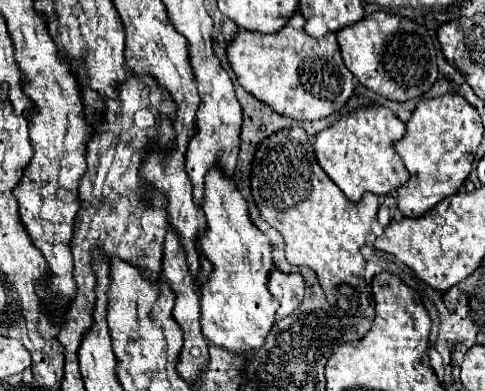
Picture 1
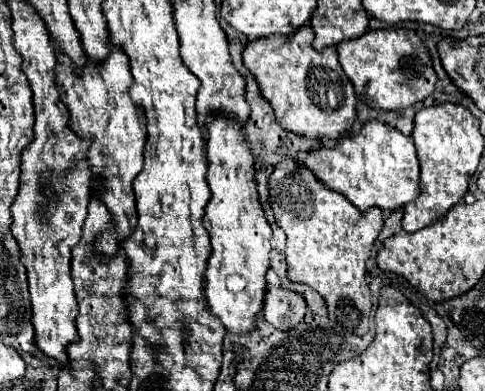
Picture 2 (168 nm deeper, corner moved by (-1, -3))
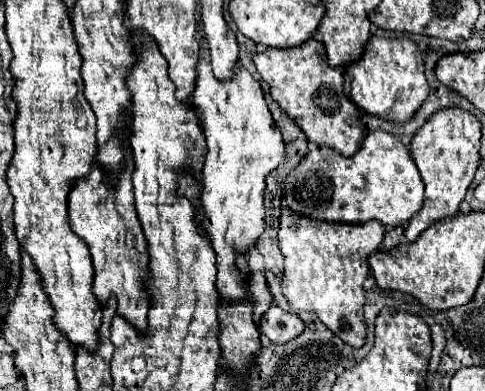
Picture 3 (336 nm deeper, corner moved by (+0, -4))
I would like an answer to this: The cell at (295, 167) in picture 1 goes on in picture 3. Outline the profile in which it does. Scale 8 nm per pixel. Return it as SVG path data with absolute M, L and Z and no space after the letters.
M282 208L280 214L280 232L278 242L284 254L284 280L282 292L292 310L310 310L344 342L354 348L360 348L366 340L366 322L364 322L364 288L362 282L370 274L368 256L378 250L382 244L386 228L380 222L366 222L364 226L352 226L344 222L316 222L312 218L302 218L290 208Z

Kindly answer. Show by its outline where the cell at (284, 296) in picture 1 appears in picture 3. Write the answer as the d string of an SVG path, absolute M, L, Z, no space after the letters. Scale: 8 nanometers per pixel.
M270 306L262 320L260 330L276 344L284 344L292 338L296 338L304 330L304 322L298 318L298 314L282 310L280 306Z

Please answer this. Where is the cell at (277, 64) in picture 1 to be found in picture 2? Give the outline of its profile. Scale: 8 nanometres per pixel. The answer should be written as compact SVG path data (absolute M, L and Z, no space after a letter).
M299 29L293 37L263 37L247 43L243 63L255 75L265 99L277 109L277 121L285 129L311 139L339 141L357 119L355 89L345 77L335 49L315 51L313 29Z

